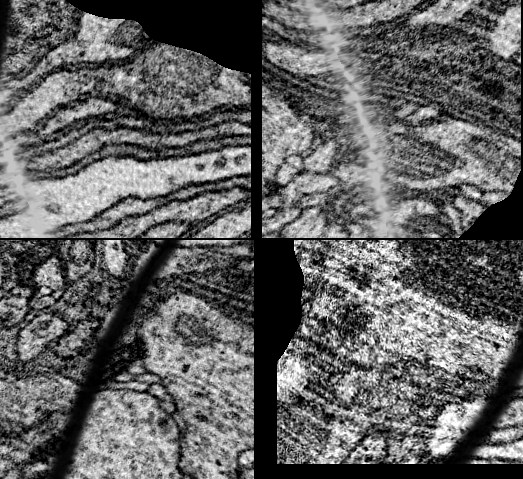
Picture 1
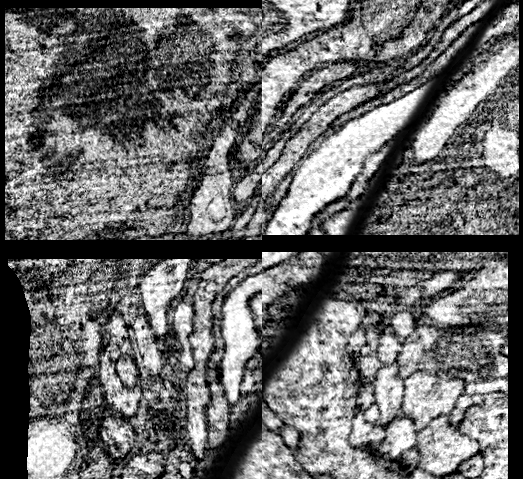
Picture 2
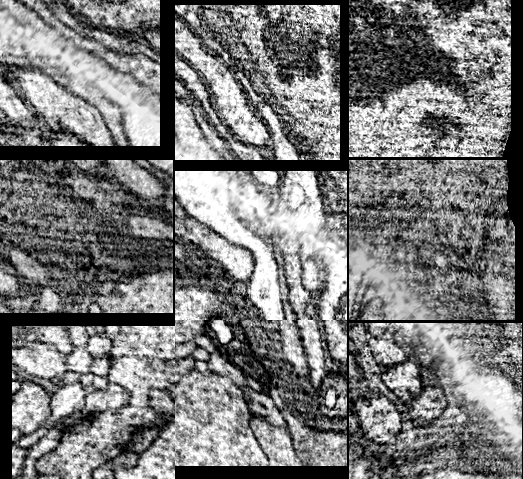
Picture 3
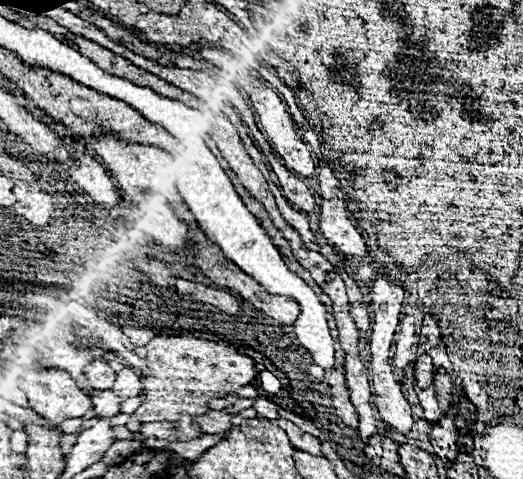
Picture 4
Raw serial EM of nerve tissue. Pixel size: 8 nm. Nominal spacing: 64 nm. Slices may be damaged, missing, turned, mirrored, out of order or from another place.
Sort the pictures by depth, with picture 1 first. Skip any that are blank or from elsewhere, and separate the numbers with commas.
1, 2, 3, 4

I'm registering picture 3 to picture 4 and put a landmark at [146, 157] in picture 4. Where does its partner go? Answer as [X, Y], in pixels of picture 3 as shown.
[75, 115]

